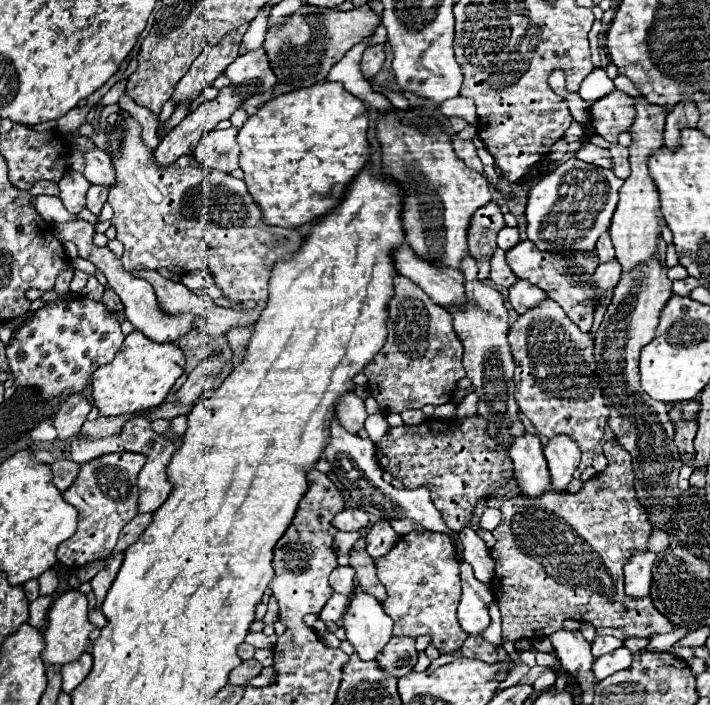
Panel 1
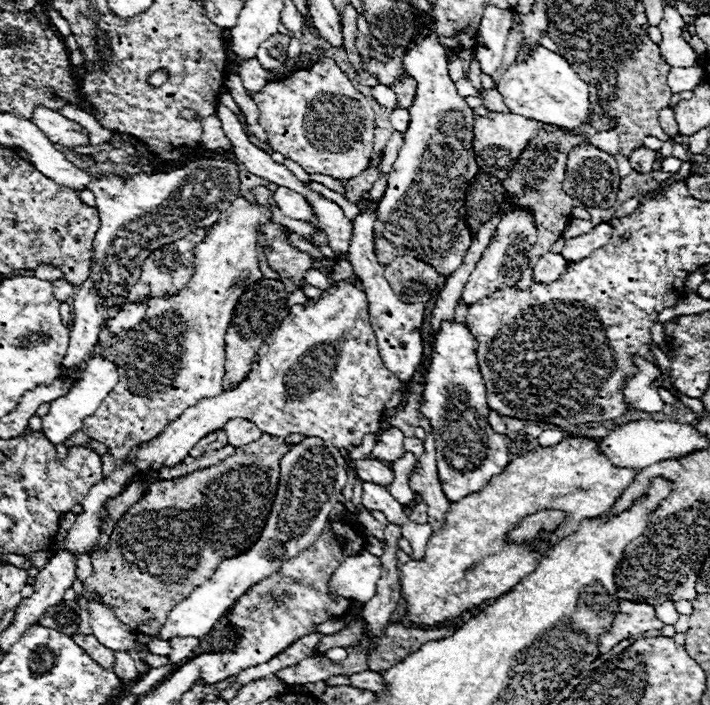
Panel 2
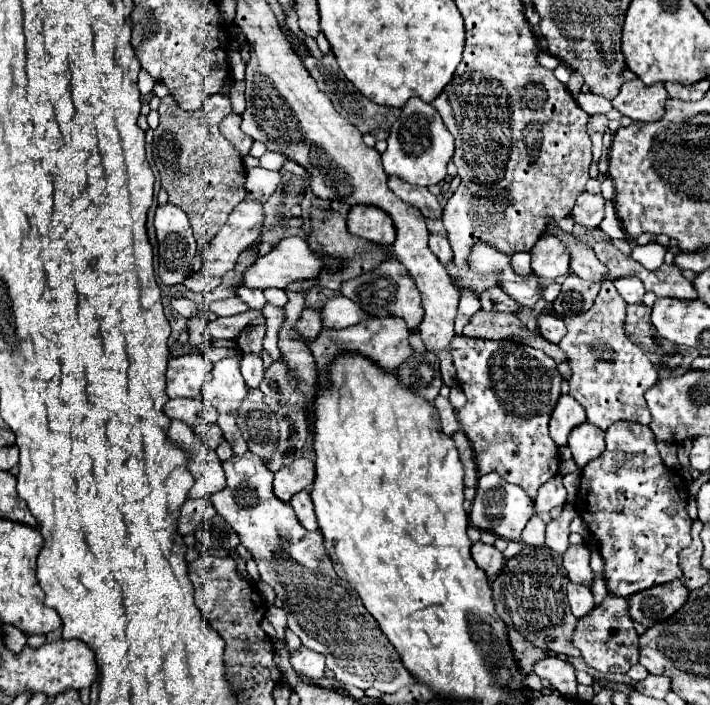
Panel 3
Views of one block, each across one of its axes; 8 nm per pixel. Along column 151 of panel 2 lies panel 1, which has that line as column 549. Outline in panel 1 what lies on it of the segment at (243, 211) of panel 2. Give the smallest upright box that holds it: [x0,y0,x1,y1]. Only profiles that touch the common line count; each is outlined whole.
[508,300,608,452]

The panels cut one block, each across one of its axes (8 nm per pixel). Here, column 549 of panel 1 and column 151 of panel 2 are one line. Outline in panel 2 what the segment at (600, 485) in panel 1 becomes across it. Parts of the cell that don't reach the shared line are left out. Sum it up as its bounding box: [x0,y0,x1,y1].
[84,434,294,636]

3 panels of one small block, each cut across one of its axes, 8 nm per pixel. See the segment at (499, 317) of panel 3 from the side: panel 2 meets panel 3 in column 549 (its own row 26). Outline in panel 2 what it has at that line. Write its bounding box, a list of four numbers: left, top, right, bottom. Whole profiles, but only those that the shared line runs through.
[340,4,356,52]

